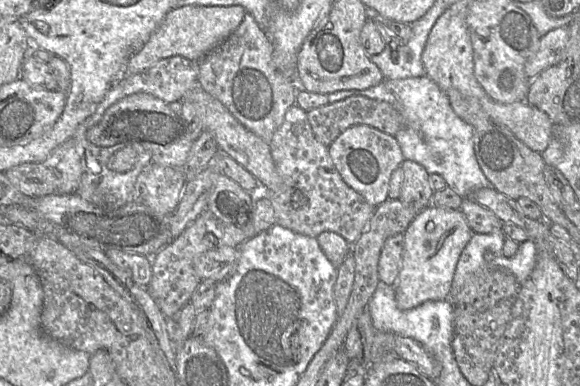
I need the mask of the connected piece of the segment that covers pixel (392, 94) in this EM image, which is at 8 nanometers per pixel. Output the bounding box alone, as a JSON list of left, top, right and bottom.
[327,77,494,197]

